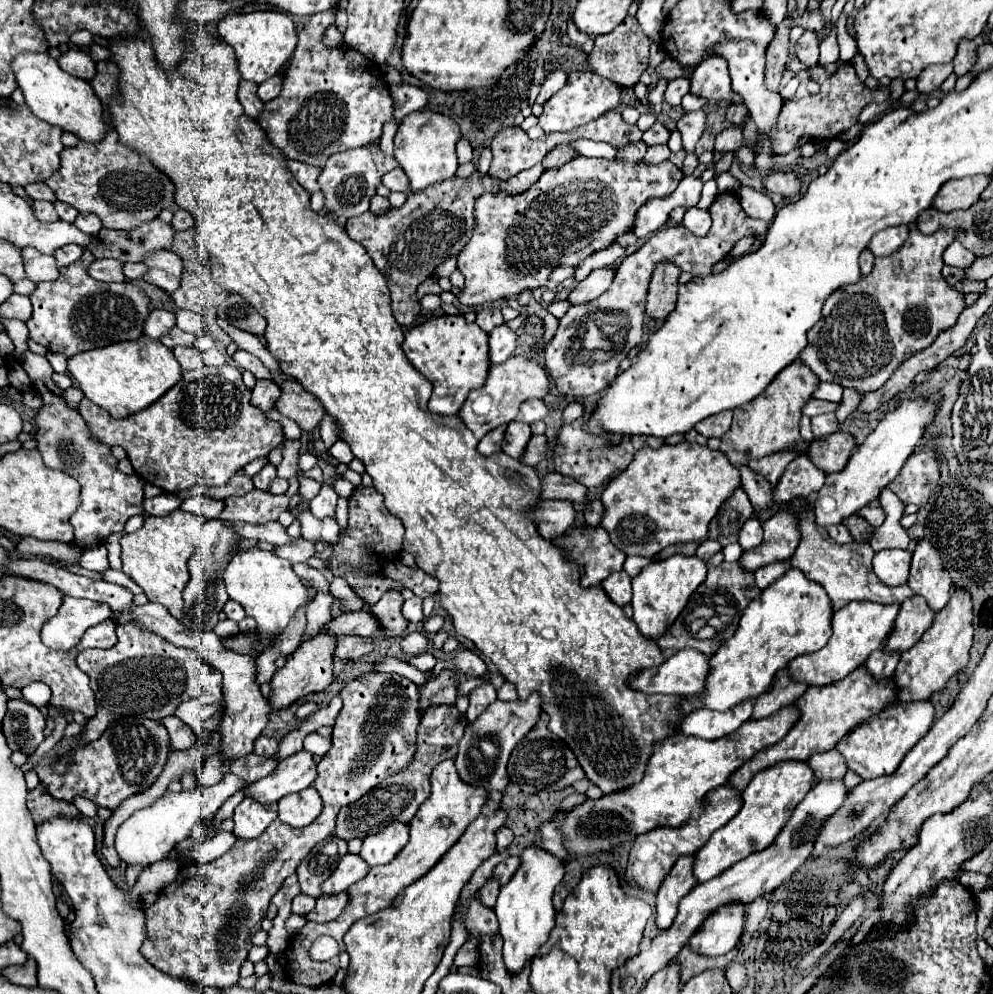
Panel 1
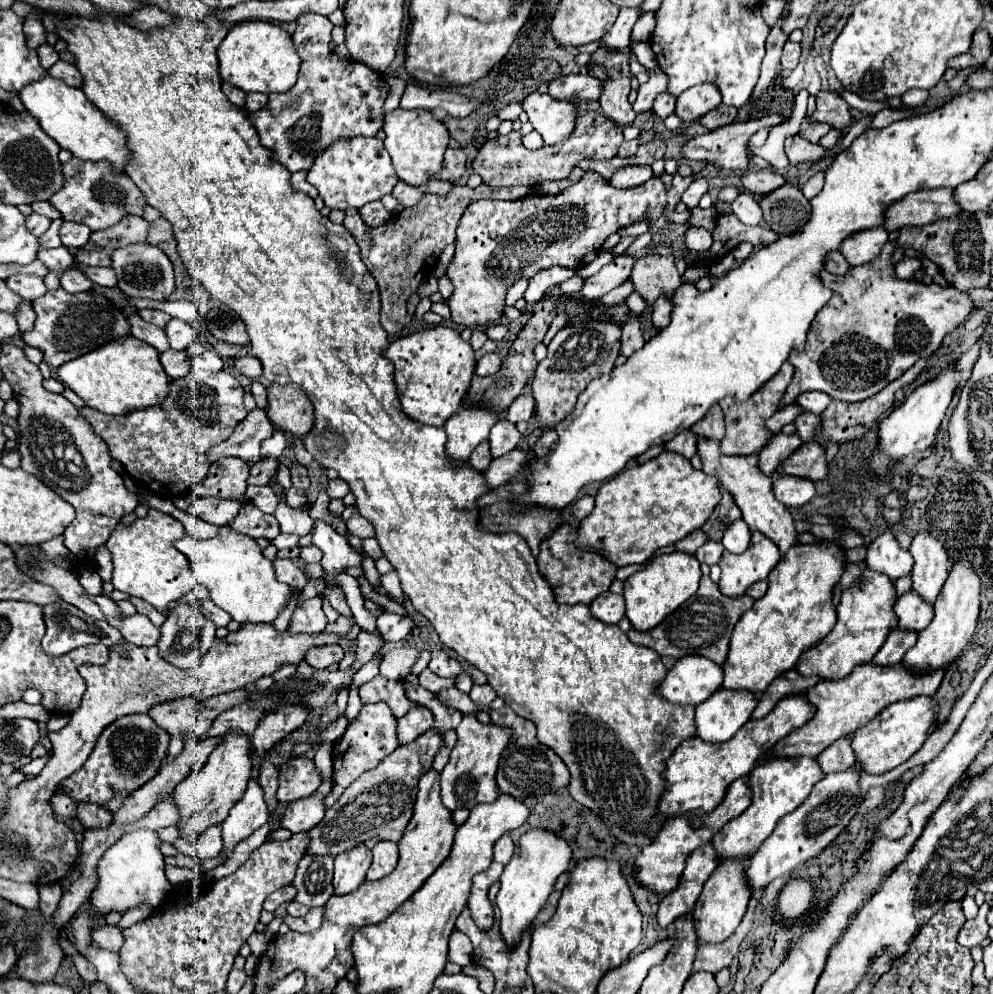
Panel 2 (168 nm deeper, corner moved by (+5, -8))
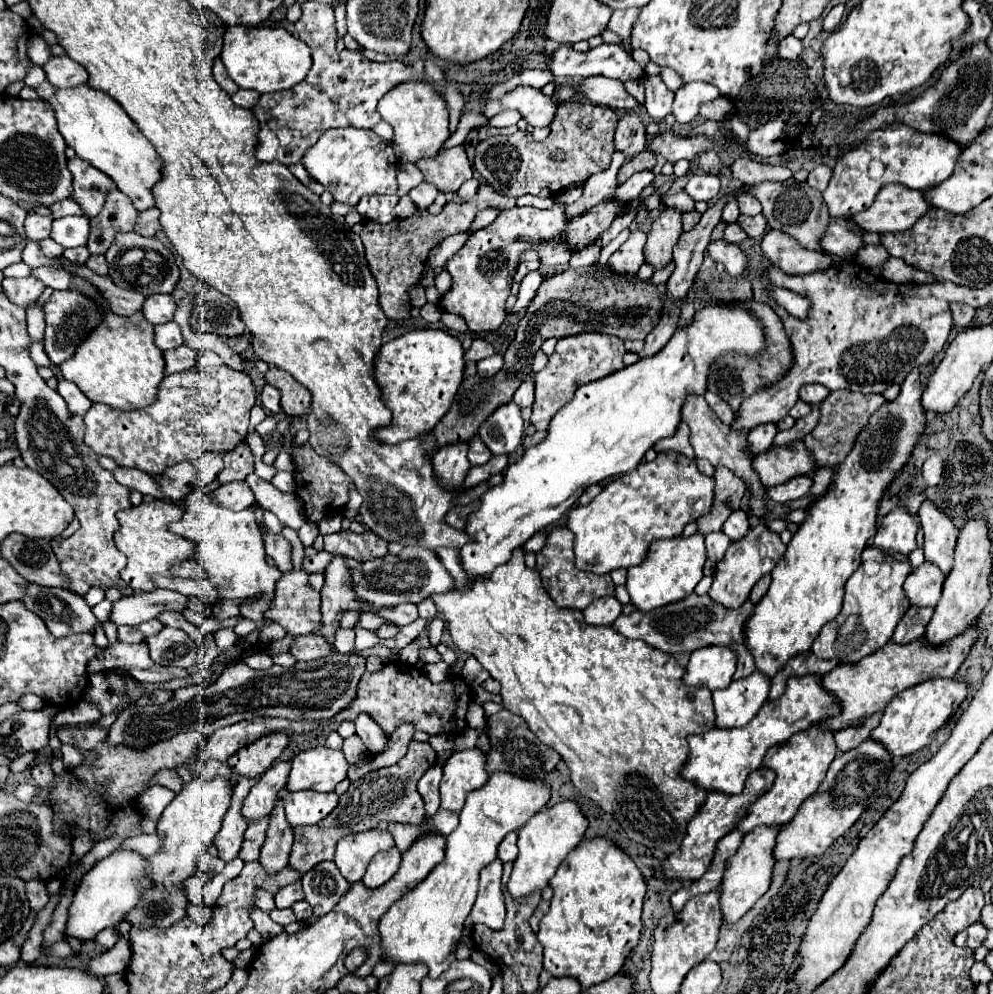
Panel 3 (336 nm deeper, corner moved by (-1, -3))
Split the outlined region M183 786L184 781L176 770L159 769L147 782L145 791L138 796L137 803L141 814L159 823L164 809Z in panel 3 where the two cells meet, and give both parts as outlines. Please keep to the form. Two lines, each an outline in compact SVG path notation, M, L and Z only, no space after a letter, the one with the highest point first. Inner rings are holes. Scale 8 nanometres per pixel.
M167 768L159 769L157 773L154 774L153 777L147 782L147 788L150 788L154 785L160 785L163 787L167 787L174 791L174 793L182 790L184 786L184 781L180 778L180 775L176 772L176 770L170 770Z
M154 785L150 788L146 787L145 791L138 796L139 810L143 816L159 823L164 809L176 795L177 793L174 793L171 789L160 785Z

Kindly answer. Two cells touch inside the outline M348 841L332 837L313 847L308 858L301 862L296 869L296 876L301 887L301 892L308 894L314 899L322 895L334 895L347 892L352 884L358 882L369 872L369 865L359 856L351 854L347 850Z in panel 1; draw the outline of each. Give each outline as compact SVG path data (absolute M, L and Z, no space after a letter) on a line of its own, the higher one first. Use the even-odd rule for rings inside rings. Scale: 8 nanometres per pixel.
M332 837L313 847L309 857L296 869L302 893L314 899L322 896L321 884L333 874L341 857L349 853L347 845L348 841Z
M351 852L341 857L337 868L330 878L322 882L322 895L334 895L347 892L352 884L358 882L369 872L369 865L359 856Z

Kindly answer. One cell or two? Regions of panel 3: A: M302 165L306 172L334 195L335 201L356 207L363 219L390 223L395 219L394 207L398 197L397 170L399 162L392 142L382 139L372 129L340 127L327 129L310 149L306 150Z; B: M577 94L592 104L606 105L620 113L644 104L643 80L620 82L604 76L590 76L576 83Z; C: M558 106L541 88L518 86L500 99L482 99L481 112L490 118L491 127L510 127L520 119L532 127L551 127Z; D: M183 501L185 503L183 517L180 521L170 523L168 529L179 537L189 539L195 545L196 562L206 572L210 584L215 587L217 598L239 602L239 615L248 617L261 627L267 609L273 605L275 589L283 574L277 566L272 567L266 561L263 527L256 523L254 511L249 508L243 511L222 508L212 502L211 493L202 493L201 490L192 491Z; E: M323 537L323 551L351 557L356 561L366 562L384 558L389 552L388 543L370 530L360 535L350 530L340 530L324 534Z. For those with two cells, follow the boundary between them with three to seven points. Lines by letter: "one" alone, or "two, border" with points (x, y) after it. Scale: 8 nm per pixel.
A: two, border (397, 194), (377, 193), (366, 195), (355, 206)
B: two, border (623, 82), (623, 88), (640, 105)
C: two, border (490, 118), (501, 110), (508, 108), (515, 108), (523, 118)
D: one
E: one

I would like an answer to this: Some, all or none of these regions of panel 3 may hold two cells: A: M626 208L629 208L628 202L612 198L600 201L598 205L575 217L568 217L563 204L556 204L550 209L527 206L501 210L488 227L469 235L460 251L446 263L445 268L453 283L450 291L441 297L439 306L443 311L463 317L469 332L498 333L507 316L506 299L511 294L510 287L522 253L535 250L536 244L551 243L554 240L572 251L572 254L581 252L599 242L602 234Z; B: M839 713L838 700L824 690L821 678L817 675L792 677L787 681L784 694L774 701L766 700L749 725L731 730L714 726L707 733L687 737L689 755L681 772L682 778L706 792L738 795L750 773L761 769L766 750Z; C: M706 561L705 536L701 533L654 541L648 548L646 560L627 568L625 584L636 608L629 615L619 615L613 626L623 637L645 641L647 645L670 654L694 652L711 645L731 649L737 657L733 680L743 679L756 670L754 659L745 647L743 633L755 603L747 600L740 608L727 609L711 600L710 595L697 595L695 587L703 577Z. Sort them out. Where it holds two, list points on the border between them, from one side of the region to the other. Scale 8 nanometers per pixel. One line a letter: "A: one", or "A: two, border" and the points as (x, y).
A: one
B: one
C: two, border (695, 592), (677, 601), (646, 612), (640, 609), (635, 610)

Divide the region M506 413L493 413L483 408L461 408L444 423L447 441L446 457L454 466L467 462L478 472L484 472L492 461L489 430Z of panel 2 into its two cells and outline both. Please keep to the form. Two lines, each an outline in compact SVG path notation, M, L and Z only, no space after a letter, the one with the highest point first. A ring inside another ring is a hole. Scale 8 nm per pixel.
M461 408L442 427L447 436L446 457L460 467L474 448L489 438L493 424L505 416L506 413L493 413L483 408Z
M487 439L484 440L484 442L480 442L480 444L470 453L469 458L467 458L467 464L478 472L484 472L492 459L489 441Z

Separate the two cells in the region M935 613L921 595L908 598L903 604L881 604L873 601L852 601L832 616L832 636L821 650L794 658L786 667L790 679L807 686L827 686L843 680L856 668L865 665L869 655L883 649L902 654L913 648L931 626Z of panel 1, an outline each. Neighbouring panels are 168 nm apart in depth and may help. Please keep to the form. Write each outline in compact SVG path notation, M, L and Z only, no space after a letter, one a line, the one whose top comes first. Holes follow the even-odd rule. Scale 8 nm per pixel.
M914 595L900 604L893 633L883 650L886 653L902 654L913 648L931 626L935 613L930 611L927 601L921 595Z
M852 601L832 616L832 636L821 650L794 658L786 667L790 679L807 686L827 686L843 680L856 668L865 665L869 655L885 647L893 633L895 619L899 613L898 604L881 604L873 601Z

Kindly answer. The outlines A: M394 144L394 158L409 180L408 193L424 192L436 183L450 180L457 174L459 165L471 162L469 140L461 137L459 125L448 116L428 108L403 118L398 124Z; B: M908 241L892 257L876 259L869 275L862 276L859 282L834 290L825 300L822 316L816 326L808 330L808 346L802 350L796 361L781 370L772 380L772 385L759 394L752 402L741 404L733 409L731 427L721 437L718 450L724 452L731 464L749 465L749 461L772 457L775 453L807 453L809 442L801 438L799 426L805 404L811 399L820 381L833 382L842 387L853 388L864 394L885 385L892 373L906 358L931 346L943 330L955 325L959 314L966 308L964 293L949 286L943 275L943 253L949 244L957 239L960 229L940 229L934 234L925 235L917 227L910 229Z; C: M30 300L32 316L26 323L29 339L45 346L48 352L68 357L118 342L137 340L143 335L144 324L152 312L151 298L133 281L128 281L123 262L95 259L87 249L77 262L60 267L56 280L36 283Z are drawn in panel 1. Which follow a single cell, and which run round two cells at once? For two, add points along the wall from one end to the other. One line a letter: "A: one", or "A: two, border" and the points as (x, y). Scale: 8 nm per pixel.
A: two, border (460, 136), (455, 144), (455, 155), (460, 164)
B: two, border (800, 357), (810, 369), (820, 380)
C: two, border (96, 259), (87, 270), (92, 277), (100, 281), (128, 281)

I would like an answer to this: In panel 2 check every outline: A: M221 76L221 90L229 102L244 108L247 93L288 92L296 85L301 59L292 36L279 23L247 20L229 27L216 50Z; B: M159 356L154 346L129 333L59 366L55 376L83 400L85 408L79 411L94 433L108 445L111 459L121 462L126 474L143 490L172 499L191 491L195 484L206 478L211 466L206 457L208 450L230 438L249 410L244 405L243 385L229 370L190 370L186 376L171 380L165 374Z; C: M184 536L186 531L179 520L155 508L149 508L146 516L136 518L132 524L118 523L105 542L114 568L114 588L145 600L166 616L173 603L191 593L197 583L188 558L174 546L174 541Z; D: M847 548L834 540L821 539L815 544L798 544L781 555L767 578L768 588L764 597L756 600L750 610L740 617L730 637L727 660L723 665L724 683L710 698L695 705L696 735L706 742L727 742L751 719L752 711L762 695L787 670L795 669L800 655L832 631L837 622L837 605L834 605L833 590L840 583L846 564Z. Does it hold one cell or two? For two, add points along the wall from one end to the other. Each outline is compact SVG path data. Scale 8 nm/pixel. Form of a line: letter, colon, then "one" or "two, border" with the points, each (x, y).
A: two, border (221, 81), (228, 81), (235, 87), (247, 92)
B: two, border (171, 380), (163, 400), (149, 407), (119, 415), (85, 407)
C: one
D: two, border (722, 687), (748, 689), (757, 696)

